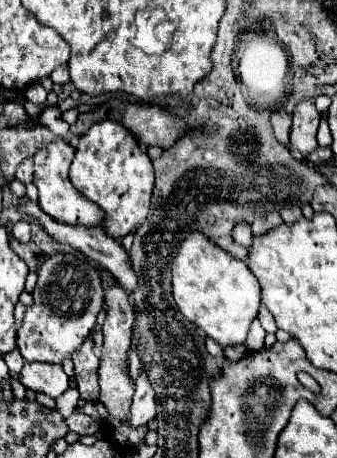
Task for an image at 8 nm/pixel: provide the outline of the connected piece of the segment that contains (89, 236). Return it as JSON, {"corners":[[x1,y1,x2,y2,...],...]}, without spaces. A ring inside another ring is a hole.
{"corners":[[20,199,20,211,24,211,24,213,36,217,36,219,42,223,42,227,48,231,48,235,52,235,56,241,66,243,66,245,70,245,70,247,82,251,86,257,100,261,100,263,106,267,106,271,116,279,116,283,118,283,128,295,132,295,132,293,136,291,138,275,136,275,136,271,132,269,132,263,130,263,130,257,128,257,126,249,122,247,122,243,120,243,118,239,110,237,104,229,100,229,100,227,92,227,92,229,88,229,88,227,72,227,72,225,56,223,56,221,50,219,50,217,48,217,48,215,36,205,36,203,32,203,32,201,28,201,28,199]]}

